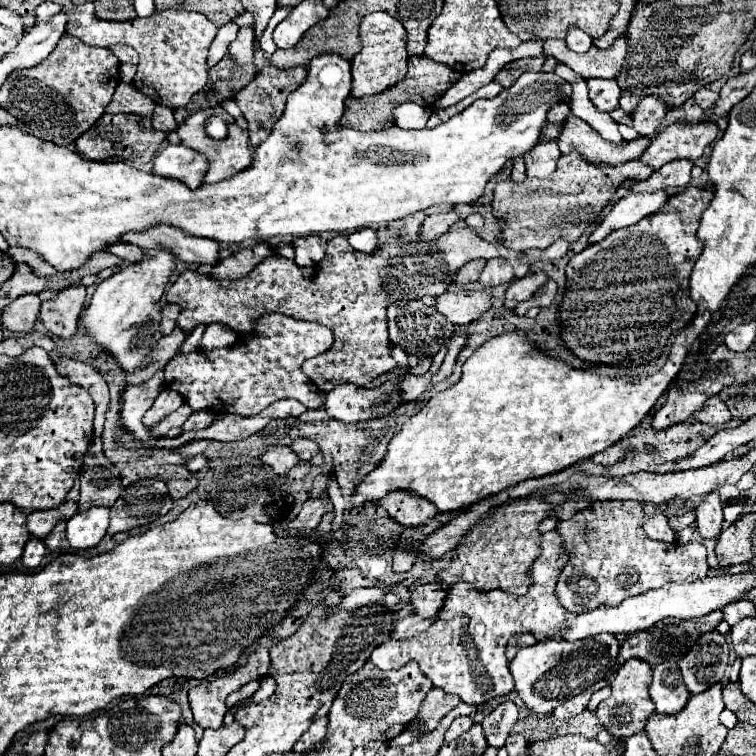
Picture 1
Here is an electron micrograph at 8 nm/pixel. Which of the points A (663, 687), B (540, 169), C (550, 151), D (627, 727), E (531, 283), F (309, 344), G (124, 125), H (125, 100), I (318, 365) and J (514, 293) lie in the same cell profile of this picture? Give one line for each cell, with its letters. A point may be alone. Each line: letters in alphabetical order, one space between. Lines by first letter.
A
B C
D
E J
F
G
H
I

